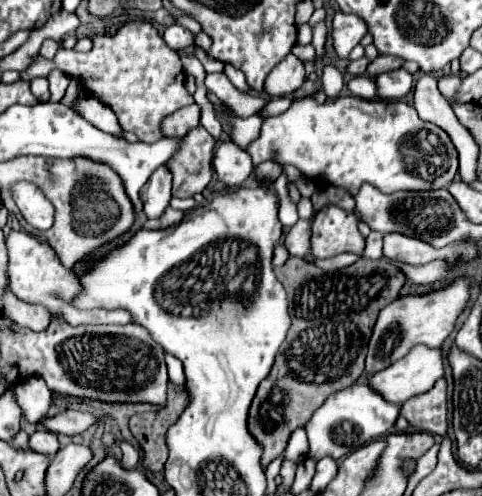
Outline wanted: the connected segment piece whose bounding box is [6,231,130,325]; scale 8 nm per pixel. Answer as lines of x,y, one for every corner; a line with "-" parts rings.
10,231
10,235
6,237
6,249
8,249
8,273
10,273
10,289
12,293
28,303
42,303
48,309
62,313
64,319
70,325
122,325
122,323
130,323
130,313
122,313
120,311
78,311
70,305
70,297
74,297
74,293
78,293
78,279
76,273
70,271
68,267
64,267
54,249
50,249
50,245
42,243
40,239
36,239
34,235
26,233
26,231

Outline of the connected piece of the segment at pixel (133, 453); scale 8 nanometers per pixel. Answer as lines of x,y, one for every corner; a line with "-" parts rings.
122,441
120,443
120,449
122,449
122,459
120,459
120,465
124,467
124,469
134,469
136,465
138,465
138,461
140,461
140,455
138,455
138,451
128,443
128,441

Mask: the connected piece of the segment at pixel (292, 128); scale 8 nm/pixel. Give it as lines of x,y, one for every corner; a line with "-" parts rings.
312,97
296,99
286,113
268,117
262,123
260,135
248,145
246,151
250,153
254,165
260,165
262,161
274,161
280,167
294,165
308,179
320,179
338,187
346,187
350,193
356,193
364,181
372,183
384,193
394,193
400,189
442,189
450,185
458,171
458,153
446,131
434,123
422,121
412,105
382,99
366,101
360,97
340,97
322,105
318,105

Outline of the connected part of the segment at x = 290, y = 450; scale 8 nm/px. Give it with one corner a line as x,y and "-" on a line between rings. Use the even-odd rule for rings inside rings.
300,427
290,435
286,451
282,453
282,459
290,459
294,463
300,463
300,461
304,461
304,457
306,457
306,433

